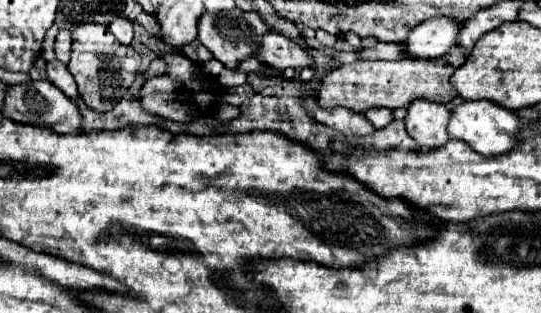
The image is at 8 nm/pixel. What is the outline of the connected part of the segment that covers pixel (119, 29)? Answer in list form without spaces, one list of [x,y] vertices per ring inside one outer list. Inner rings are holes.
[[[114,18],[114,22],[110,22],[108,28],[116,36],[118,42],[122,42],[122,44],[130,44],[132,42],[134,30],[132,30],[132,22],[130,20],[126,20],[126,18]]]

